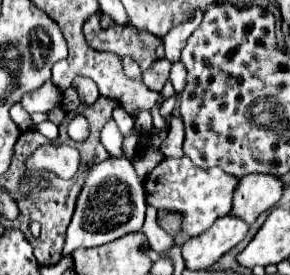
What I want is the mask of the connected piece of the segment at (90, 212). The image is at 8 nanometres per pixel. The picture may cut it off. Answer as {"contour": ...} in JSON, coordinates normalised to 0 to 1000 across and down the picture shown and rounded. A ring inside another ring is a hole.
{"contour":[[[369,575],[321,596],[259,735],[217,931],[245,931],[245,916],[272,895],[348,895],[431,851],[479,844],[500,800],[500,713],[486,698],[486,669],[493,655],[466,633],[438,575]]]}

